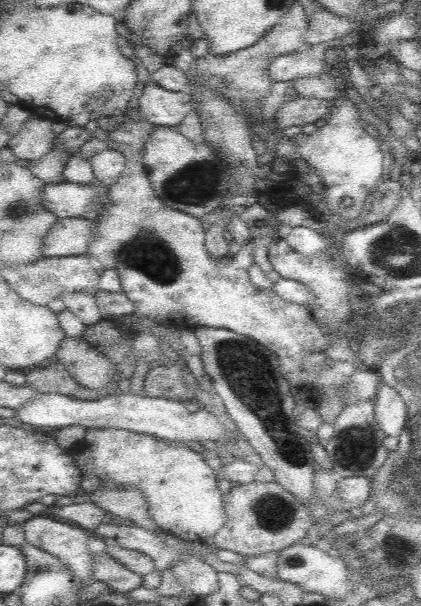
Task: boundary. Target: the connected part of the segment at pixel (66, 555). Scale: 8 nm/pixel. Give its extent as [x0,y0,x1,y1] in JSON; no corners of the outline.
[23,514,94,580]

